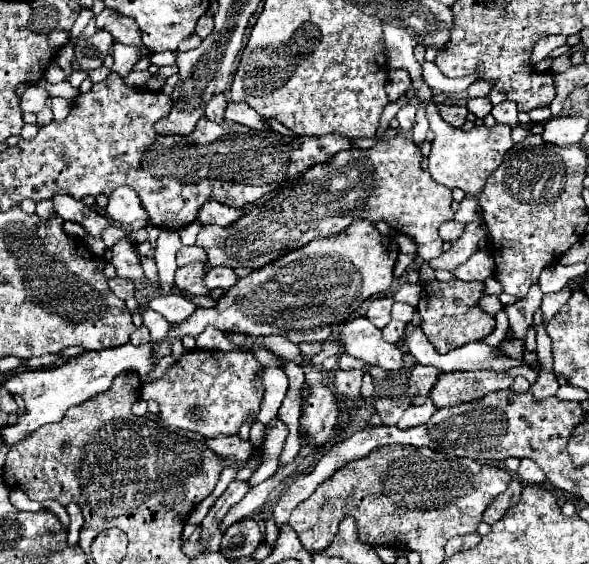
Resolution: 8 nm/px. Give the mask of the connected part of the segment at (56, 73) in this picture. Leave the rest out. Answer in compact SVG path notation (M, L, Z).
M57 61L51 63L51 67L49 67L47 73L45 73L45 79L47 79L49 83L61 83L61 81L65 81L65 73L63 73L63 69L57 65Z

